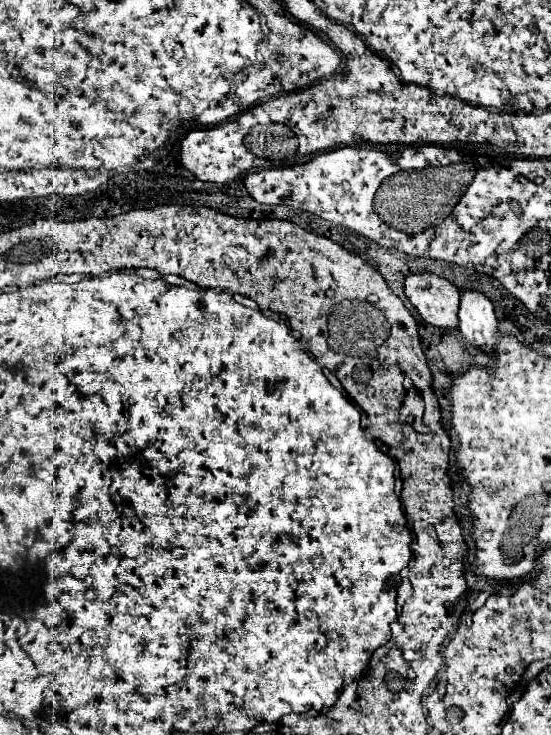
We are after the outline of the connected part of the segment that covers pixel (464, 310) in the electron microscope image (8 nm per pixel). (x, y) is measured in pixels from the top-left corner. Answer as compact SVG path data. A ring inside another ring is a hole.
M464 289L460 293L458 319L458 329L472 345L482 347L488 353L494 349L498 339L498 321L494 315L494 305L484 293L476 289Z

